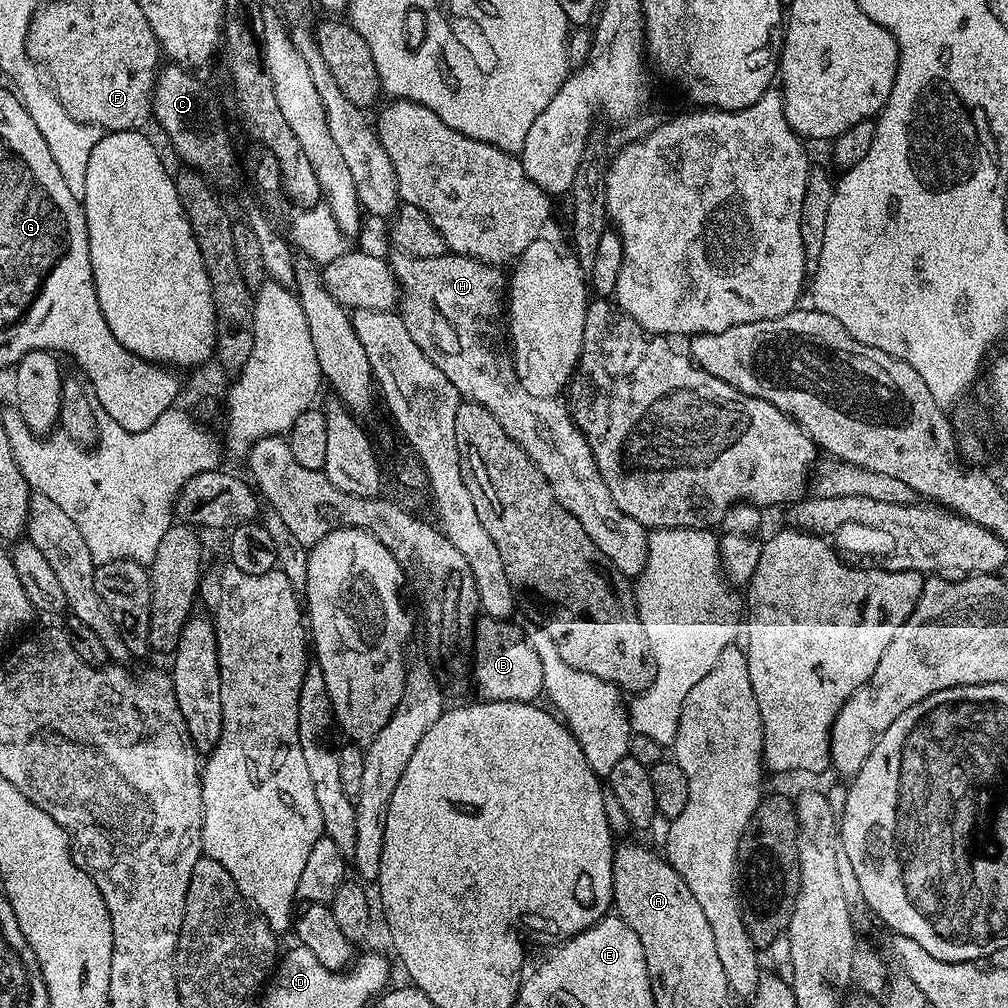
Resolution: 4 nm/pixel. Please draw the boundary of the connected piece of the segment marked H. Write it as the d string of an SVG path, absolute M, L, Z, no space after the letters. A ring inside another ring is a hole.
M399 250L393 253L390 263L401 294L398 311L404 317L406 330L410 330L410 338L432 357L434 366L450 378L465 401L486 406L498 418L498 426L526 450L546 482L550 482L554 498L582 522L582 530L590 534L590 542L602 550L612 567L629 578L639 577L646 566L649 529L634 522L614 502L614 494L610 494L610 486L606 486L594 462L590 442L577 430L567 403L531 396L517 379L506 343L506 280L500 277L501 269L483 264L475 256L416 257Z

